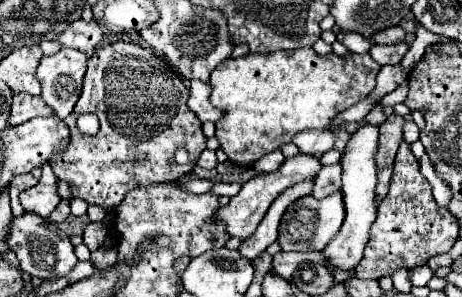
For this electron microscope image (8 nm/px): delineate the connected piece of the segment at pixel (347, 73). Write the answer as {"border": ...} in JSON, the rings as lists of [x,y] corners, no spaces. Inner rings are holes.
{"border":[[[302,47],[296,51],[274,51],[268,55],[246,55],[238,59],[226,59],[210,75],[212,95],[210,101],[226,109],[226,117],[216,123],[216,137],[222,145],[222,151],[228,159],[240,167],[254,165],[264,153],[278,149],[282,143],[288,143],[298,131],[304,129],[326,129],[328,123],[344,109],[356,105],[376,85],[376,75],[380,65],[370,55],[346,53],[344,57],[330,53],[320,57],[312,47]]]}

